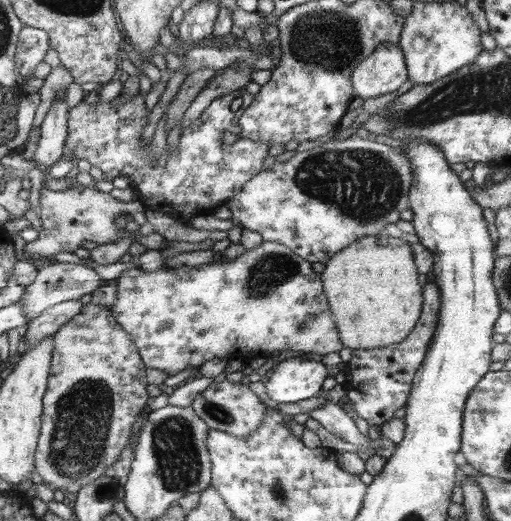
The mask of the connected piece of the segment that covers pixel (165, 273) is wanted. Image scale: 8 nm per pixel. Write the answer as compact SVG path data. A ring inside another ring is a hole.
M264 240L258 248L247 249L237 259L230 260L221 257L211 263L195 265L193 267L188 265L169 266L166 269L155 267L149 271L129 268L128 270L123 270L122 275L117 278L117 285L117 302L109 307L110 312L113 312L113 317L122 326L122 329L126 333L130 333L133 341L137 342L137 349L140 350L146 366L164 371L168 374L168 377L174 376L189 367L200 368L205 362L214 358L228 358L229 361L240 358L249 363L249 361L258 357L270 357L274 351L282 353L282 351L293 350L294 352L303 353L330 354L333 352L338 353L338 350L342 350L342 342L338 338L340 330L336 330L336 326L334 326L334 318L330 314L331 308L329 302L326 300L327 296L325 295L321 274L314 272L312 262L306 260L305 257L298 256L298 253L295 253L293 249L288 248L282 243Z

